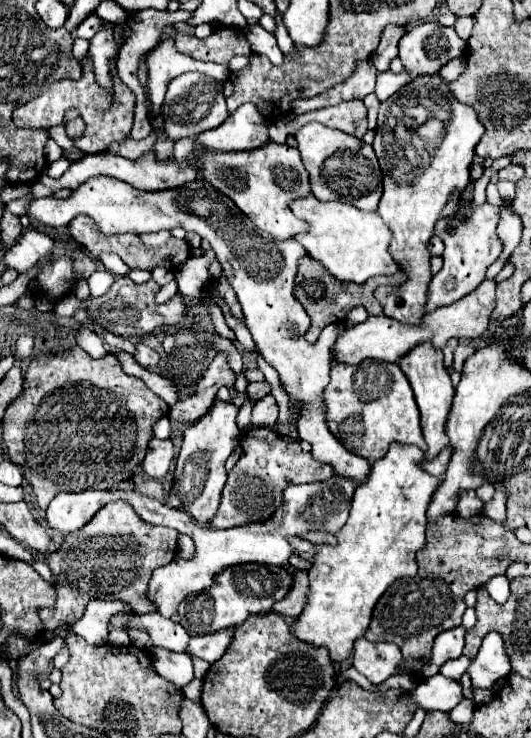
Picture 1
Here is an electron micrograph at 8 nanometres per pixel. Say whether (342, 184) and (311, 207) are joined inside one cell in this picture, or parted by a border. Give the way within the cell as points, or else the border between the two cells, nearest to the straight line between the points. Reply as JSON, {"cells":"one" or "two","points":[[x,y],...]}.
{"cells":"two","points":[[312,193],[315,195],[315,198],[323,202],[343,201],[367,212],[376,212]]}

